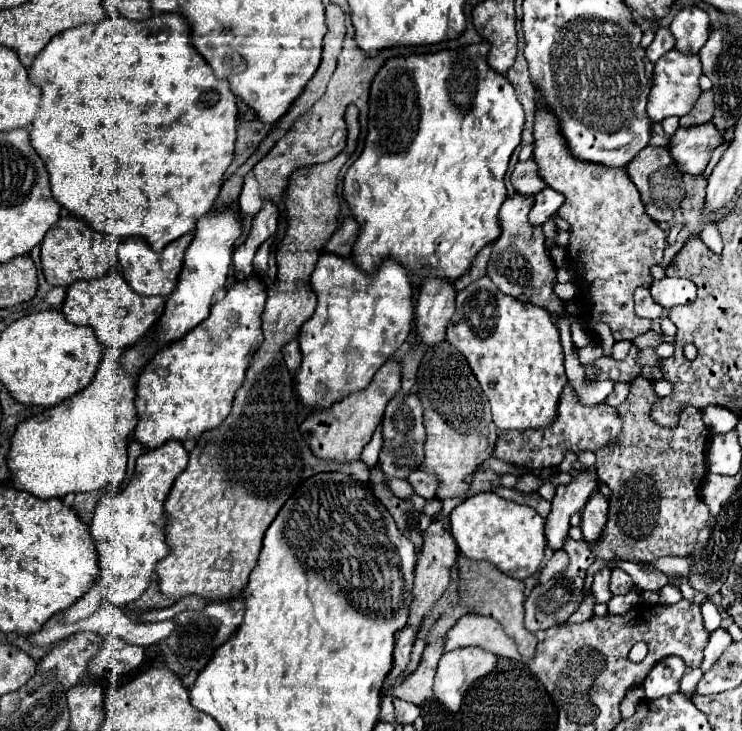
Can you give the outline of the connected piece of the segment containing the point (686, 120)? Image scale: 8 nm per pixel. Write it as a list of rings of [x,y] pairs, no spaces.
[[[702,92],[698,102],[694,104],[694,108],[680,118],[680,126],[694,126],[694,124],[702,124],[702,122],[710,122],[710,118],[714,116],[714,104],[712,104],[712,92]]]

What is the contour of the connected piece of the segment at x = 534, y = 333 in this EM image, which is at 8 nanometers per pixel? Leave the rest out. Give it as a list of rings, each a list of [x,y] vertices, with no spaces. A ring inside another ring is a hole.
[[[484,276],[456,296],[456,312],[448,322],[446,340],[456,346],[458,352],[468,360],[468,366],[472,368],[492,406],[492,420],[498,432],[550,428],[554,424],[558,416],[560,394],[568,380],[564,374],[564,350],[560,344],[560,332],[546,310],[502,294],[494,282]]]

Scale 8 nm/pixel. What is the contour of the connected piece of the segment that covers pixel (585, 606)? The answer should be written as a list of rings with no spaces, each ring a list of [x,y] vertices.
[[[588,594],[588,598],[580,604],[580,608],[576,610],[576,614],[572,614],[568,622],[584,622],[584,620],[592,618],[592,614],[594,614],[594,604],[596,604],[594,594]]]

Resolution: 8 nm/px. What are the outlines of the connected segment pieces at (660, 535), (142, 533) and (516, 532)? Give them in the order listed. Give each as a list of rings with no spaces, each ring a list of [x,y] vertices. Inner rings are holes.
[[[638,374],[630,382],[630,392],[626,400],[616,408],[622,420],[622,432],[604,448],[596,452],[596,470],[598,478],[610,488],[610,508],[608,520],[600,534],[600,538],[590,544],[592,556],[596,560],[608,562],[612,558],[622,560],[658,560],[662,556],[688,556],[694,548],[698,530],[706,524],[706,504],[698,498],[698,490],[702,486],[702,478],[706,476],[706,444],[710,440],[710,430],[702,422],[700,410],[694,406],[686,406],[680,414],[680,422],[676,428],[664,428],[652,422],[650,406],[658,400],[654,394],[652,382]]]
[[[170,440],[164,446],[156,450],[146,450],[142,456],[138,456],[134,478],[124,490],[116,494],[106,494],[98,500],[90,524],[90,534],[98,552],[100,580],[64,612],[66,622],[78,622],[88,618],[98,608],[100,598],[108,598],[118,606],[128,606],[128,602],[136,600],[142,590],[146,590],[154,574],[154,566],[164,556],[168,556],[168,546],[164,542],[164,500],[176,476],[186,468],[186,464],[186,448],[178,440]]]
[[[482,492],[450,512],[450,532],[462,554],[474,560],[492,562],[502,574],[526,580],[536,574],[544,560],[544,518],[530,506],[504,500],[494,492]]]

